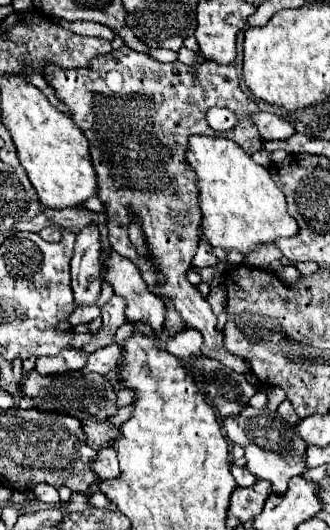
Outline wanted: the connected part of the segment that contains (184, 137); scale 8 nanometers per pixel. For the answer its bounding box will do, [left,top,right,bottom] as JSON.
[46,46,262,348]

